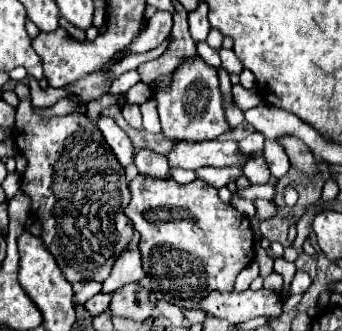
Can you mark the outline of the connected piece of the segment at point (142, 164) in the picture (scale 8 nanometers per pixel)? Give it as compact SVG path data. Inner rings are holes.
M137 150L135 152L135 166L139 174L157 176L157 178L171 178L167 160L161 160L159 154L149 150Z

